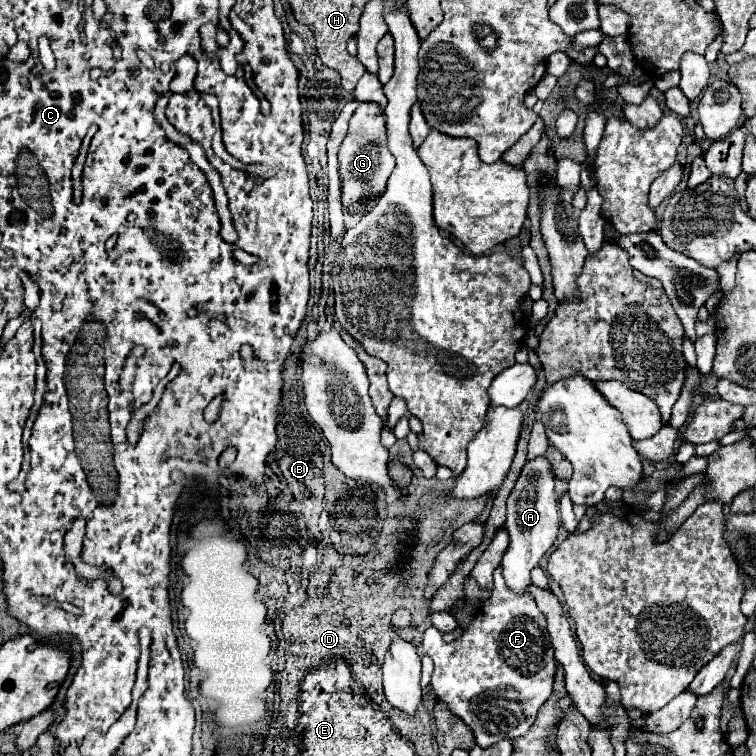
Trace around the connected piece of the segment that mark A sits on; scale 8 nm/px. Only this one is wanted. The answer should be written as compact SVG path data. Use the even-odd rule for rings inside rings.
M537 456L535 460L527 460L517 484L507 500L507 522L505 528L509 532L509 548L503 554L503 568L507 586L515 592L527 592L527 584L531 582L529 572L539 564L539 558L553 546L557 538L557 530L561 526L559 504L555 496L555 476L551 472L551 462L547 456Z

